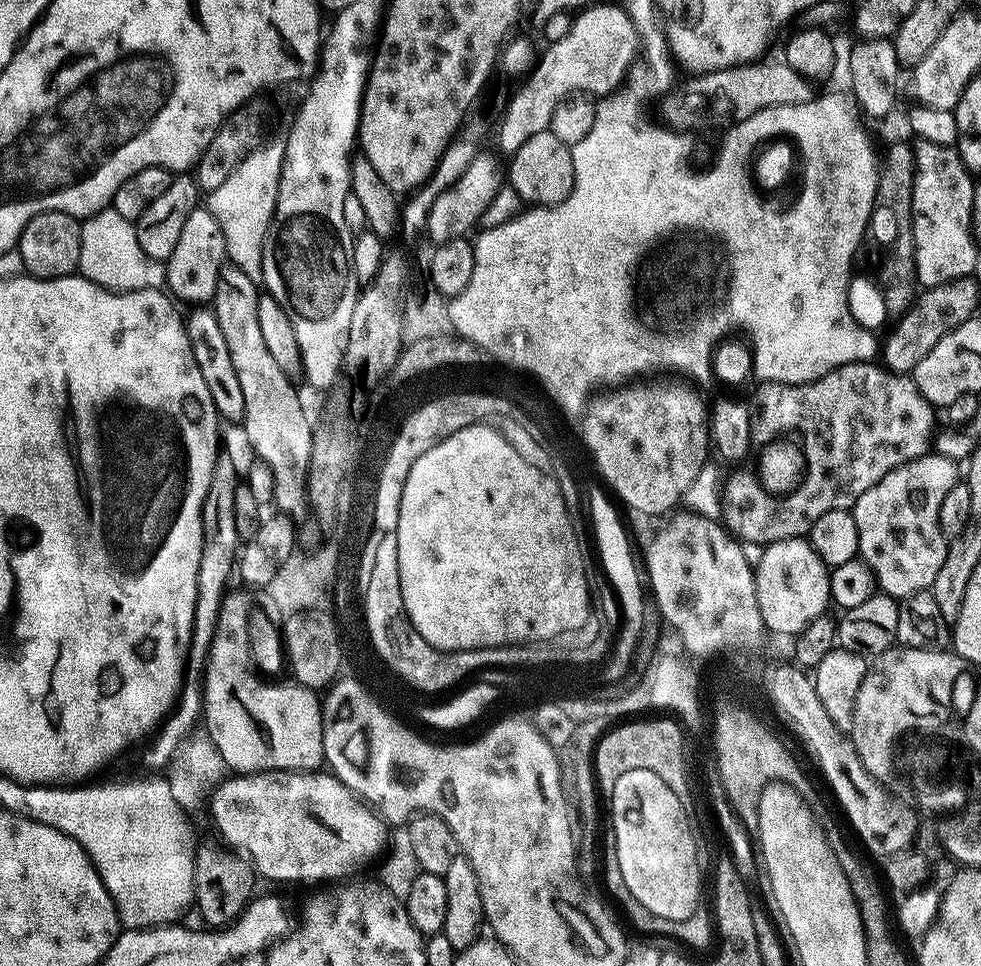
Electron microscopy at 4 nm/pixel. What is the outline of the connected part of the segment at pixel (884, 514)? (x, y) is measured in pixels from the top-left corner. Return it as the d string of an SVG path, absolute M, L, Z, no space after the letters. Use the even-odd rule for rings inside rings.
M951 455L919 456L886 474L866 490L850 511L858 526L858 556L876 575L879 591L886 596L903 598L932 587L942 562L946 562L949 541L944 539L938 510L942 498L958 482L957 461ZM956 463L956 464L955 464Z

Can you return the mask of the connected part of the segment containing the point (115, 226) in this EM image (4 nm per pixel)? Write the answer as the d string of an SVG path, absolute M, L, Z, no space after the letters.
M111 206L103 208L100 212L95 212L92 216L83 221L80 233L80 266L79 271L90 282L94 282L100 288L107 288L110 292L133 292L143 288L165 287L164 278L165 265L159 260L152 260L144 251L142 246L138 246L138 234L135 223L122 214L118 214Z

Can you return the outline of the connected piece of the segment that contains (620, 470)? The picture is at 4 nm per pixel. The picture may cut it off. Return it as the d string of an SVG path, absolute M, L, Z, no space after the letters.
M660 380L657 384L636 384L633 388L608 392L596 401L593 399L585 407L583 420L582 444L587 449L591 462L603 469L607 487L616 491L615 499L620 504L629 504L634 511L641 512L644 516L660 516L668 511L671 513L677 507L675 504L687 497L694 478L698 478L700 471L709 463L708 408L688 384Z

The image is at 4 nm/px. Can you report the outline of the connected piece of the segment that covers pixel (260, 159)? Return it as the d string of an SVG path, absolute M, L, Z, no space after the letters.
M277 142L265 143L263 146L254 149L251 154L240 163L218 186L218 190L207 193L206 207L210 214L214 214L214 222L222 230L224 239L224 251L227 259L250 282L259 285L263 281L263 246L267 232L270 230L271 220L275 214L275 200L278 198L278 182L280 171L284 165L284 145Z

